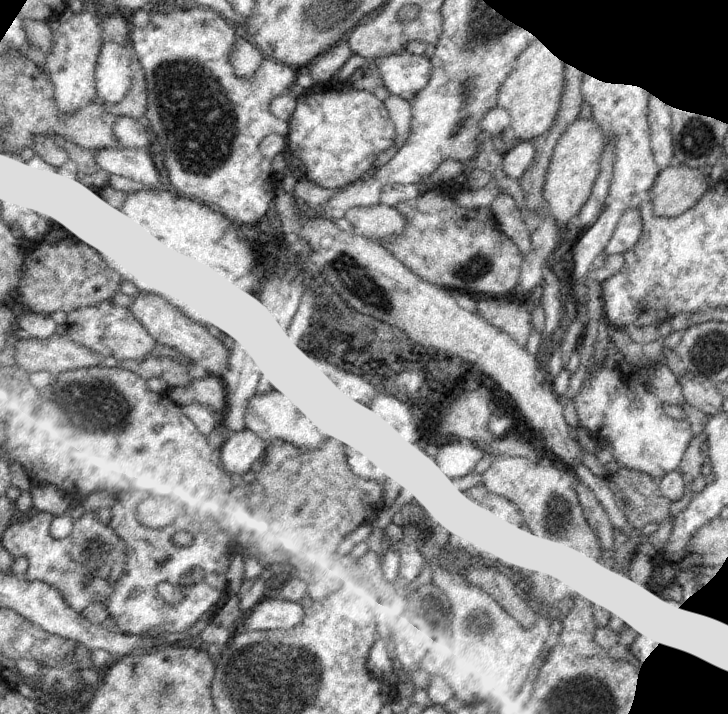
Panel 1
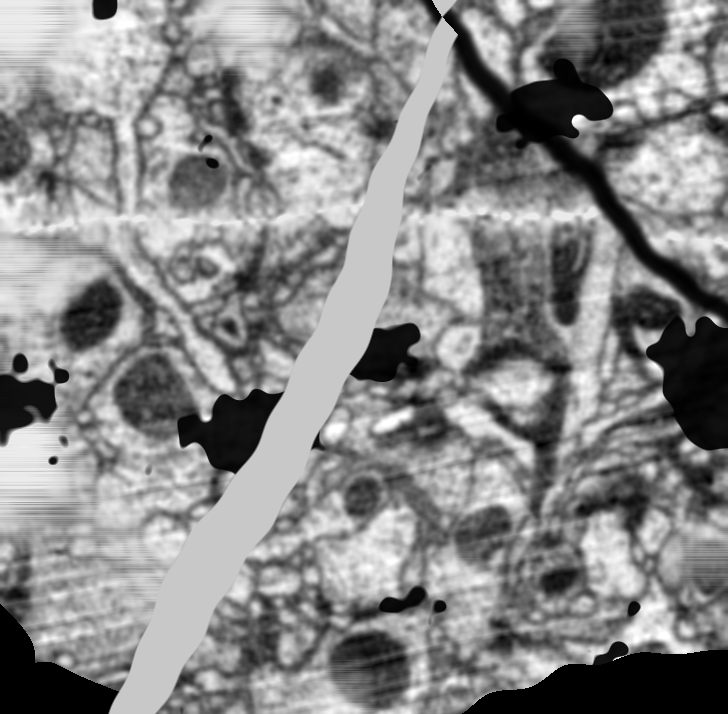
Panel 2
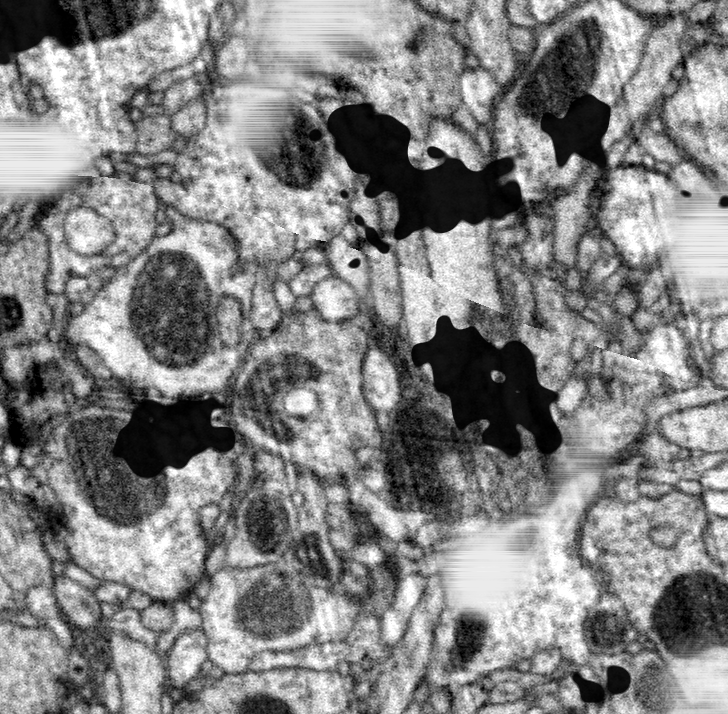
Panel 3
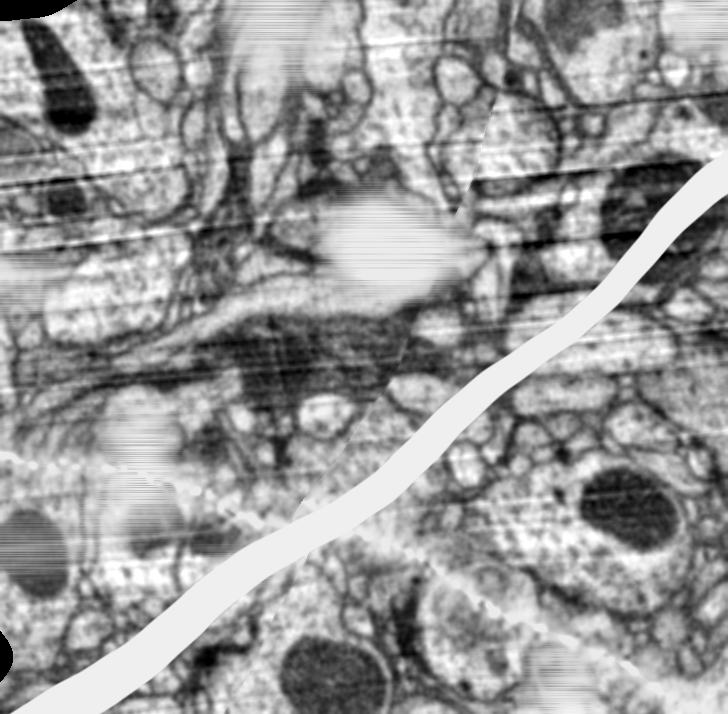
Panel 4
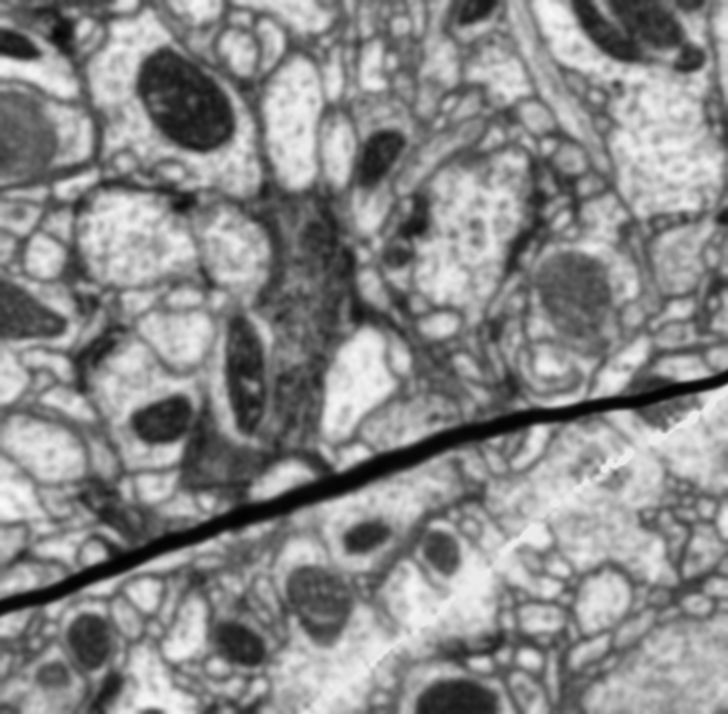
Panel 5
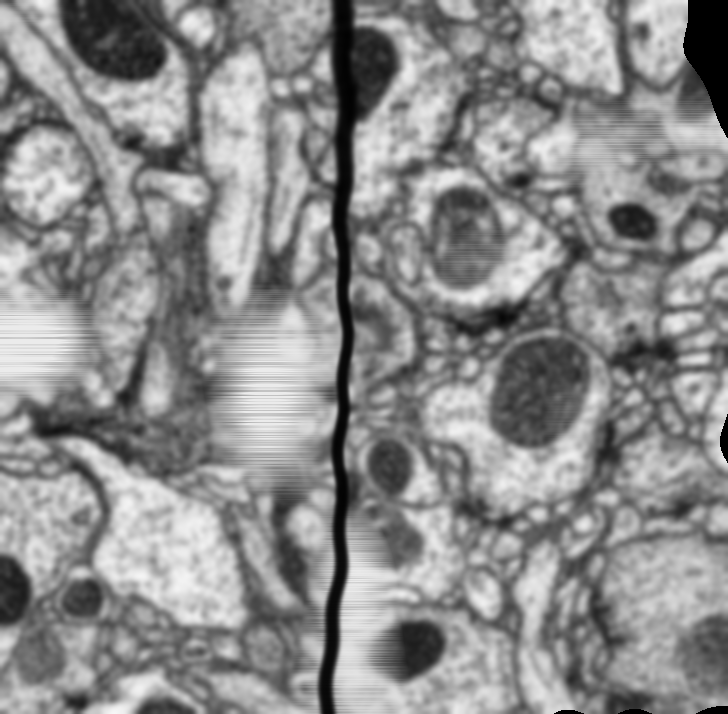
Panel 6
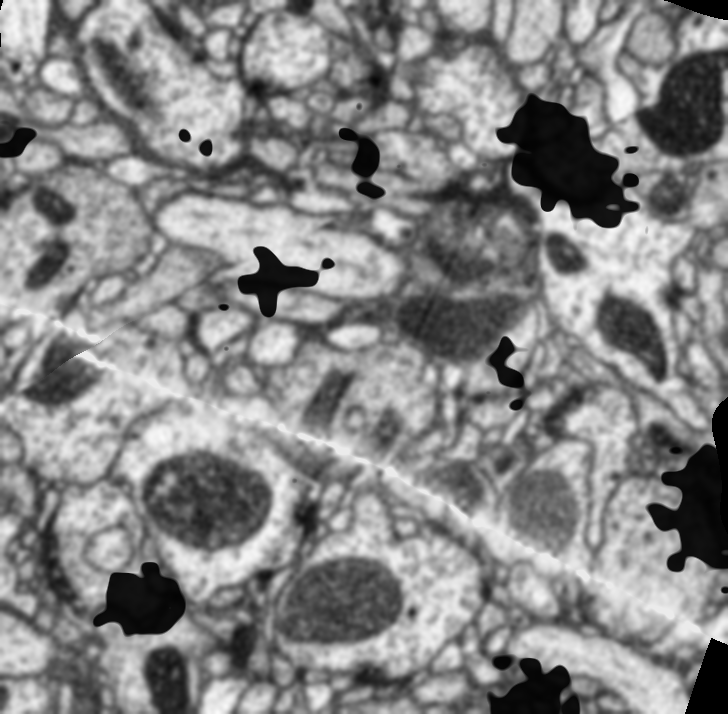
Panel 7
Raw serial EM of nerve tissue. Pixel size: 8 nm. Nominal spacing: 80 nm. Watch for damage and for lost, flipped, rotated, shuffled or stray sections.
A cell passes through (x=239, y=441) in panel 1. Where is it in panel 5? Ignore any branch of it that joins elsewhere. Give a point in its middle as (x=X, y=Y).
(x=440, y=326)

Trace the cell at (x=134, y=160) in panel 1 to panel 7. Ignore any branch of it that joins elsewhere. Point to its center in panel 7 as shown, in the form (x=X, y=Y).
(x=133, y=171)

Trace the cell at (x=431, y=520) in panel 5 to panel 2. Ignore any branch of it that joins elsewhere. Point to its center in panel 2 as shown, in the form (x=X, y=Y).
(x=346, y=508)

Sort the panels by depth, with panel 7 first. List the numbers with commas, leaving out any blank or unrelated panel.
7, 3, 6, 4, 1, 2, 5

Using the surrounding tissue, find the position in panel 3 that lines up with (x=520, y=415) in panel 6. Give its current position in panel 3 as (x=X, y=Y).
(x=135, y=492)

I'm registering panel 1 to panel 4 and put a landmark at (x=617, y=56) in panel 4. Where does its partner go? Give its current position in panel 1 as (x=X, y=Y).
(x=279, y=2)

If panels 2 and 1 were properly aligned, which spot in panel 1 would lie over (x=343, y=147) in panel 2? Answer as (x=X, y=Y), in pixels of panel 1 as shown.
(x=166, y=437)

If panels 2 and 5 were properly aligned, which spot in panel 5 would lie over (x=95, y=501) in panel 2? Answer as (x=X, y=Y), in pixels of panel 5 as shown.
(x=670, y=560)

